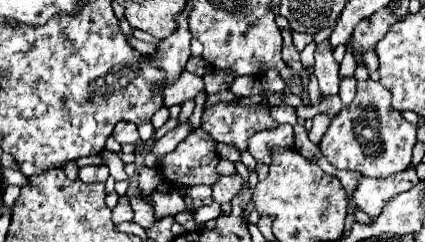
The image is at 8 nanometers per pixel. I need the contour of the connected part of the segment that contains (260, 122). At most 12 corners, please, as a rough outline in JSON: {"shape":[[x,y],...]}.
{"shape":[[216,103],[202,129],[214,141],[248,149],[248,137],[278,123],[260,105]]}

